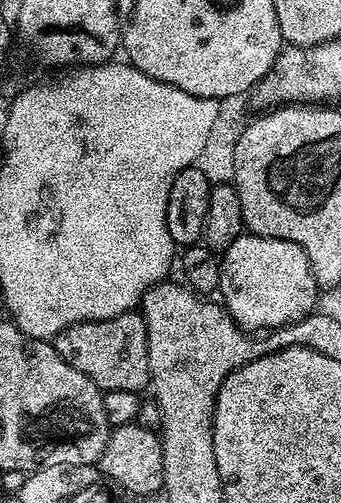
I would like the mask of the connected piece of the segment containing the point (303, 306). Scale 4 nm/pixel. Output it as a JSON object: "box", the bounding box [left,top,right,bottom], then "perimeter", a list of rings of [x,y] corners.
{"box":[218,234,320,330],"perimeter":[[[239,234],[236,242],[221,253],[218,286],[226,311],[247,330],[269,330],[295,324],[315,311],[314,303],[320,295],[308,258],[300,246],[253,234]]]}

